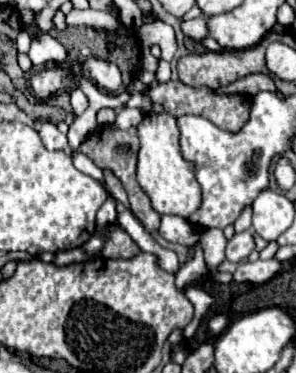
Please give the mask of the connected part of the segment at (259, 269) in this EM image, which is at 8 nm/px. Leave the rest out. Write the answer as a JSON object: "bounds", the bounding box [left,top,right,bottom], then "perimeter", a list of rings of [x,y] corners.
{"bounds":[234,259,280,285],"perimeter":[[[268,259],[268,261],[246,261],[242,265],[238,265],[236,273],[234,273],[234,281],[236,283],[254,283],[254,285],[260,285],[260,283],[266,283],[270,281],[280,269],[280,261],[276,259]]]}

